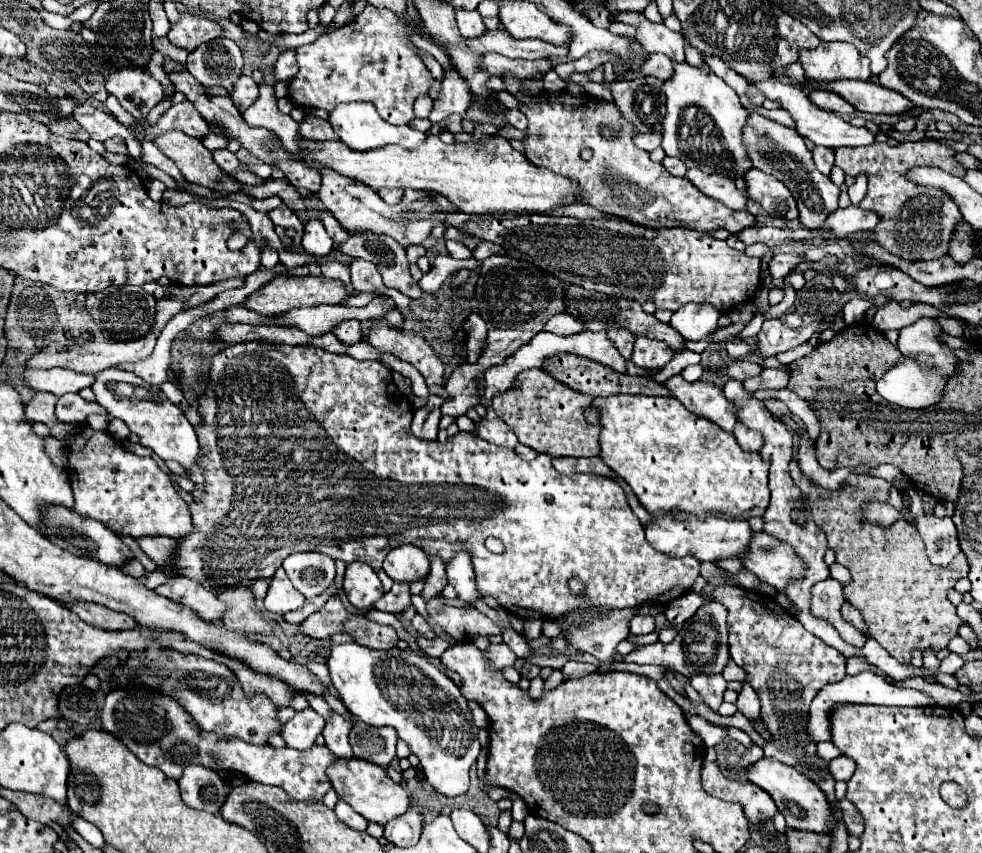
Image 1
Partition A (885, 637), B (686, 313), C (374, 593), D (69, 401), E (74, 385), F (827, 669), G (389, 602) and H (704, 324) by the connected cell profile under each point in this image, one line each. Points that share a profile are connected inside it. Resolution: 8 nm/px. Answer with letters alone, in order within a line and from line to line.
A
B H
C
D
E
F
G

